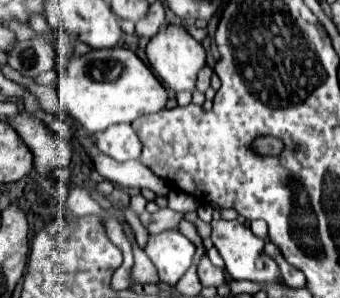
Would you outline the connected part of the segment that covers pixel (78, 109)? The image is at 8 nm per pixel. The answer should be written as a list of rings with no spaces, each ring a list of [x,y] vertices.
[[[125,47],[95,49],[83,57],[71,59],[59,81],[59,103],[89,131],[97,133],[115,123],[133,123],[141,115],[165,109],[167,89],[151,73],[151,69]]]

